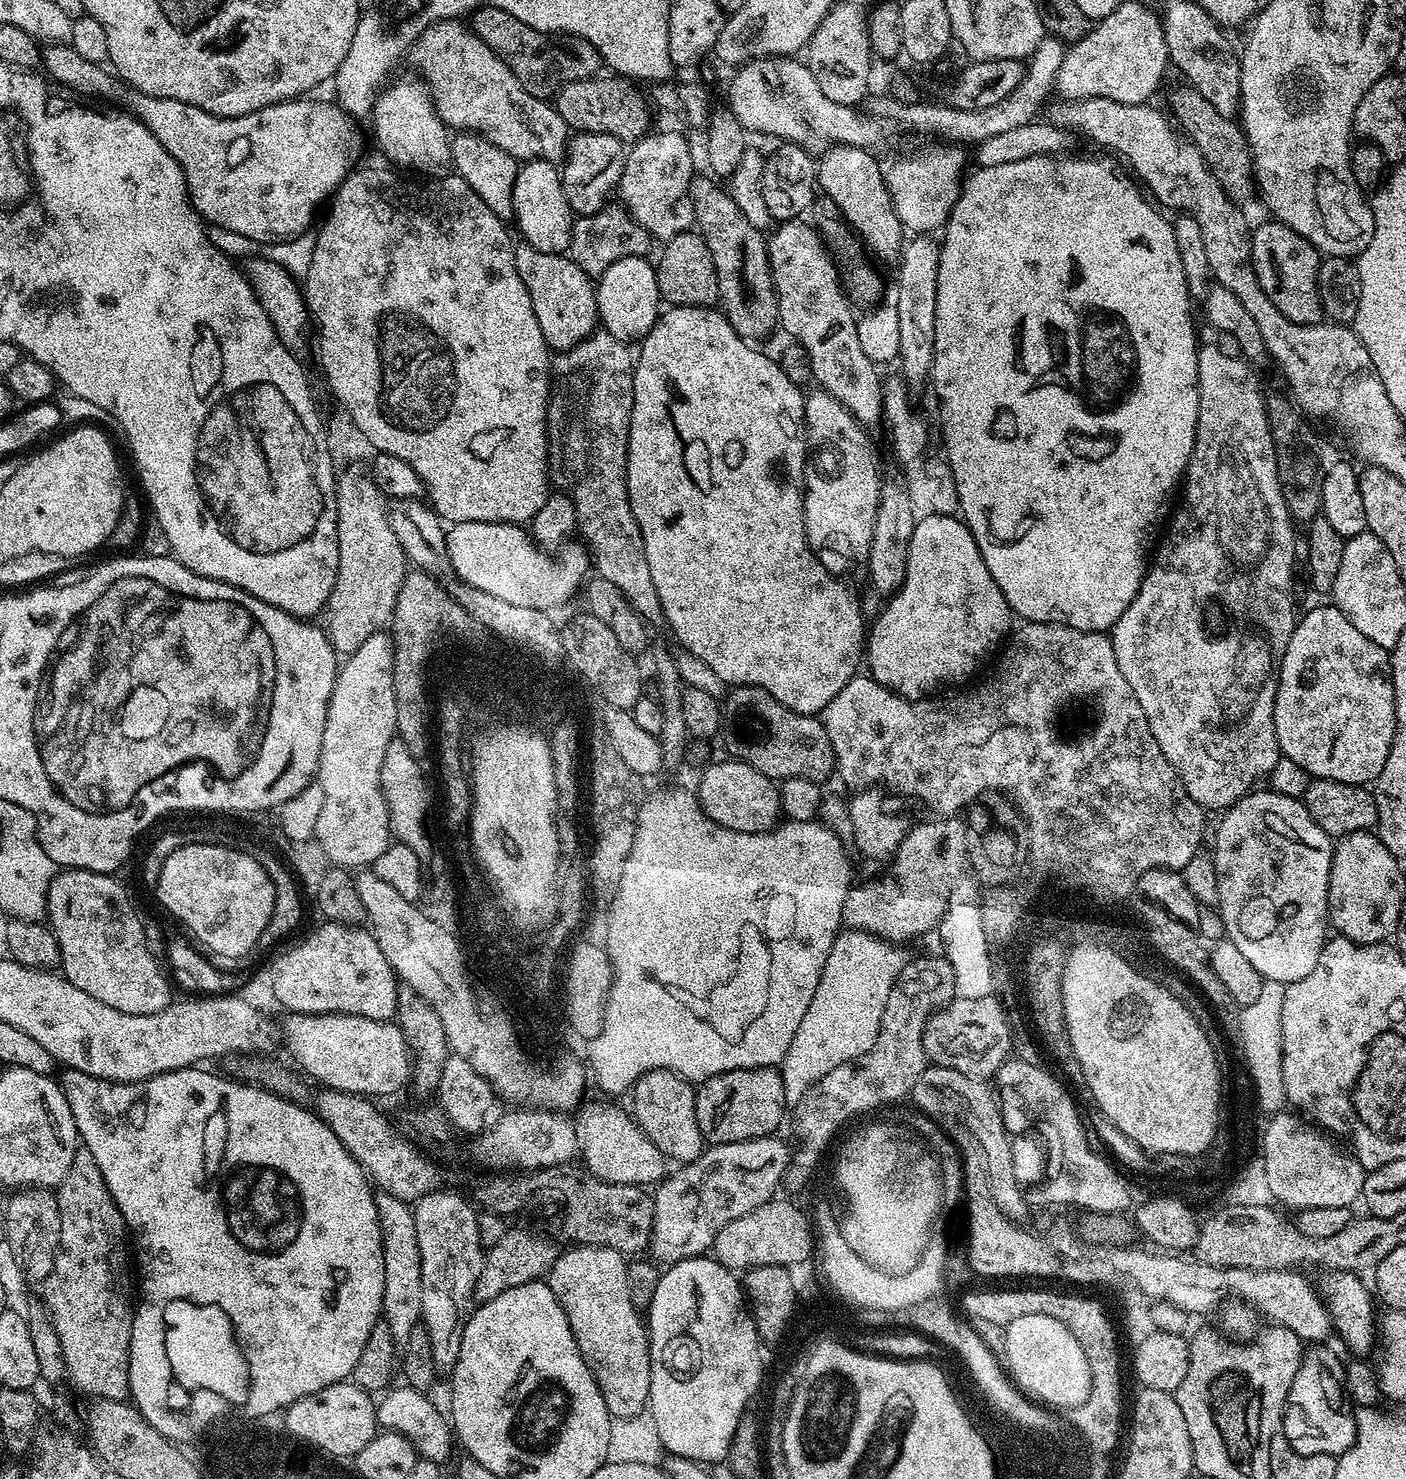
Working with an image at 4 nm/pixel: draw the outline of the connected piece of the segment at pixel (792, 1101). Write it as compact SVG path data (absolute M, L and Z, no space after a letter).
M841 931L822 970L822 978L818 982L818 990L814 990L814 998L810 1007L798 1026L798 1034L794 1034L794 1042L790 1042L790 1050L786 1050L786 1058L778 1066L784 1083L784 1099L789 1105L799 1105L813 1088L830 1070L842 1066L842 1062L850 1062L862 1054L866 1054L874 1046L878 1038L878 1030L882 1026L882 1014L886 1010L886 998L890 998L890 990L900 976L906 963L905 949L872 935L871 932Z

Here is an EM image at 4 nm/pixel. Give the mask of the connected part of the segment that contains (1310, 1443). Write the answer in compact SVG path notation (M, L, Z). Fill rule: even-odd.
M1312 1346L1307 1349L1298 1366L1298 1374L1290 1386L1288 1402L1284 1410L1284 1433L1290 1446L1299 1456L1339 1456L1356 1437L1356 1413L1354 1404L1345 1391L1342 1361L1328 1346Z

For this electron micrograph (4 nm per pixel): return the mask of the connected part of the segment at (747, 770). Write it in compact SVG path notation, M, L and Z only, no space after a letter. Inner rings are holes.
M735 758L712 764L700 776L694 795L714 822L739 832L771 832L781 823L780 790L769 776Z

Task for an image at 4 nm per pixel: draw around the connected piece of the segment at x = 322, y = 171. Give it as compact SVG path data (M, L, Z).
M133 91L131 95L132 105L130 105L130 111L132 115L148 127L150 132L154 134L154 138L158 138L158 142L162 142L162 146L166 146L166 150L174 158L174 162L178 162L178 166L182 166L182 174L186 178L188 186L188 197L192 199L192 205L194 205L196 211L204 217L208 224L226 227L227 230L232 230L236 234L248 237L251 242L258 242L258 240L266 240L265 242L271 240L276 242L284 241L309 231L313 227L312 219L315 218L316 211L320 207L323 209L335 197L336 189L340 187L344 177L353 171L354 163L352 164L352 159L355 158L356 151L360 148L360 136L356 133L357 121L349 116L347 112L342 111L340 105L335 102L327 104L324 100L297 98L283 100L281 104L271 104L262 110L251 112L245 116L211 116L206 110L202 110L198 106L190 106L186 102L147 96L138 91Z

